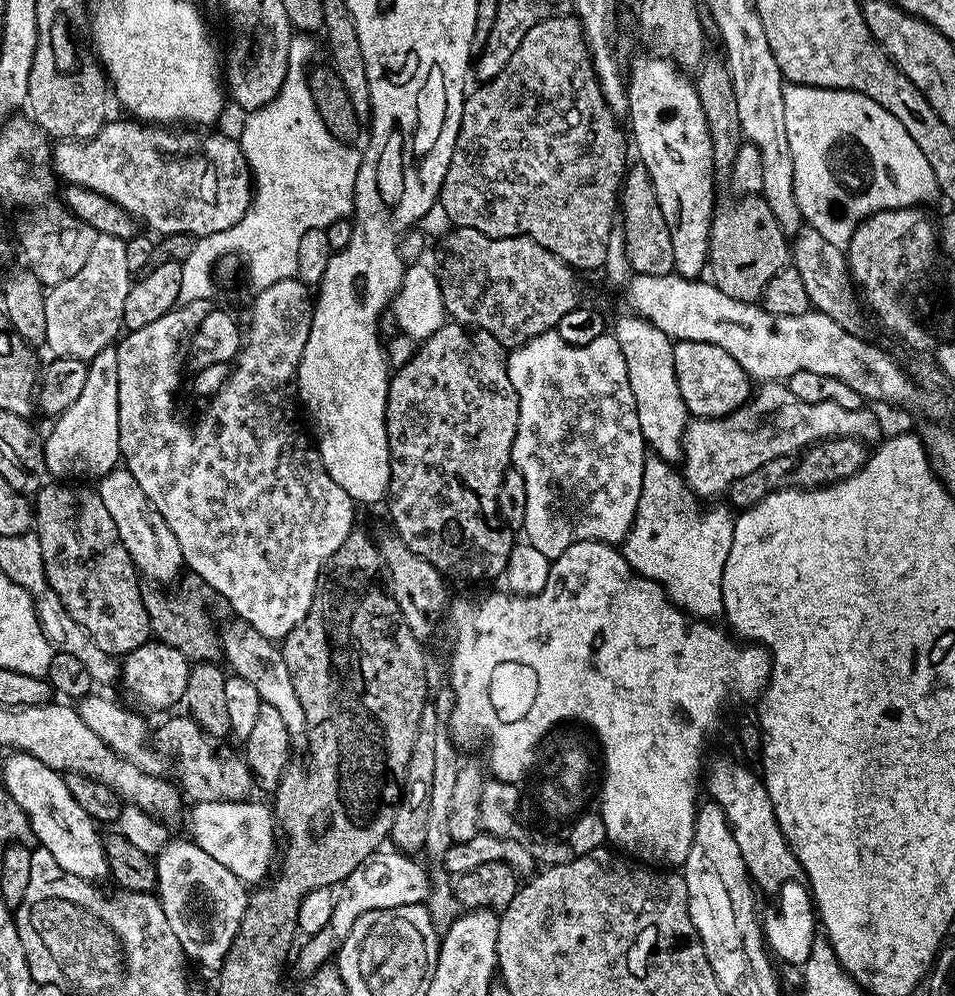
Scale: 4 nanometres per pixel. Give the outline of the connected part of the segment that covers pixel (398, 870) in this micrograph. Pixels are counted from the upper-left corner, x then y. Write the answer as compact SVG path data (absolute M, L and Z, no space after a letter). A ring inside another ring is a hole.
M381 850L366 858L366 862L362 862L362 866L358 866L358 870L354 870L354 874L350 874L344 883L339 885L338 891L335 893L336 901L334 902L334 914L330 914L330 922L321 932L307 937L299 945L296 956L296 968L301 972L301 977L307 978L312 973L317 972L321 966L329 963L339 953L342 942L346 938L346 934L350 934L350 930L354 926L354 922L358 922L358 918L362 918L362 914L366 914L370 910L390 910L394 906L410 906L411 904L424 904L428 898L428 870L423 863L419 864L419 859L413 858L411 855L405 855L397 850Z

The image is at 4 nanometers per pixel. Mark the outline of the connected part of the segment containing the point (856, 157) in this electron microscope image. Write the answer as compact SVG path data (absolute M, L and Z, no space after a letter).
M788 84L784 89L784 109L786 142L794 168L794 198L807 227L818 230L826 242L847 245L852 232L873 212L915 208L937 195L934 170L930 170L930 162L926 162L914 138L906 134L906 126L868 96L837 88Z

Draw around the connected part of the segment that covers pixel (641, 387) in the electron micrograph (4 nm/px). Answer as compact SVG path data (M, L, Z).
M627 314L616 320L614 335L622 346L622 358L626 358L630 390L634 390L634 402L638 410L638 426L642 426L644 443L655 455L669 462L676 462L684 454L684 432L688 429L690 413L674 374L674 343L662 330L641 316Z

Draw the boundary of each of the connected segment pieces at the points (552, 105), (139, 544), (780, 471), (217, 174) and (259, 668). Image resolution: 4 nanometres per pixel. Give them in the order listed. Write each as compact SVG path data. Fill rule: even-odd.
M561 14L559 16L549 16L547 20L538 22L533 28L528 31L526 38L522 38L522 43L519 44L518 50L514 50L514 58L510 58L510 62L506 62L506 70L502 70L502 74L498 74L492 80L485 80L479 86L467 93L464 109L462 110L462 118L460 119L460 129L458 130L458 138L456 139L456 145L454 146L454 154L450 158L450 166L446 170L446 178L444 179L444 185L440 191L439 202L446 208L446 212L449 215L451 223L458 228L473 228L478 230L482 234L487 236L525 236L530 238L534 242L538 242L538 246L546 246L546 250L550 250L550 254L554 254L559 258L563 264L568 264L570 267L583 270L583 268L596 268L596 270L603 269L606 262L606 242L610 238L610 234L614 231L614 224L612 219L617 219L618 216L618 197L622 191L622 185L624 182L624 173L629 167L630 159L628 160L628 152L630 156L630 148L624 145L624 132L616 125L618 120L617 113L608 109L608 103L604 101L604 95L600 89L600 81L596 79L596 71L592 69L592 57L588 54L588 44L584 41L584 32L580 29L580 22L572 14Z
M117 466L112 472L99 477L98 484L102 502L106 505L110 518L114 518L114 526L118 526L118 538L122 538L122 546L126 546L130 558L136 563L137 571L149 580L156 580L160 585L171 585L171 580L175 581L181 575L185 562L182 558L182 546L178 546L174 530L166 526L166 518L158 514L158 510L150 502L150 498L146 498L142 486L138 486L134 474L130 474L127 467Z
M847 438L821 440L811 445L807 450L801 451L795 459L792 456L783 456L777 460L766 462L758 470L746 474L742 478L738 478L738 482L734 482L732 487L728 489L726 493L727 499L732 499L733 502L731 501L731 503L737 509L743 510L758 503L763 496L769 496L771 492L778 492L781 488L795 486L811 490L836 484L838 481L852 476L868 461L870 452L869 449L866 450L864 448L867 447L865 441L862 440L850 440Z
M124 118L128 120L109 119L103 129L96 137L90 137L88 140L63 140L51 149L50 163L59 179L65 185L75 186L77 188L89 188L98 194L102 194L106 198L110 198L110 202L114 202L118 206L122 206L122 210L126 210L131 214L133 221L145 224L147 231L157 234L161 237L170 234L186 234L187 236L201 237L210 234L218 234L222 230L230 230L242 217L248 213L248 208L252 205L254 195L254 181L251 172L248 171L248 163L244 157L244 152L240 148L239 139L223 136L220 132L212 132L205 140L200 140L199 131L196 130L177 130L172 126L157 126L151 122L141 122L135 118Z
M236 618L233 621L233 624L228 624L219 631L223 663L229 669L232 667L231 671L235 675L246 678L246 682L253 684L263 703L277 708L280 717L286 721L286 730L293 738L303 737L306 733L306 714L302 714L302 702L298 702L294 682L290 682L290 670L286 670L283 651L243 620Z

